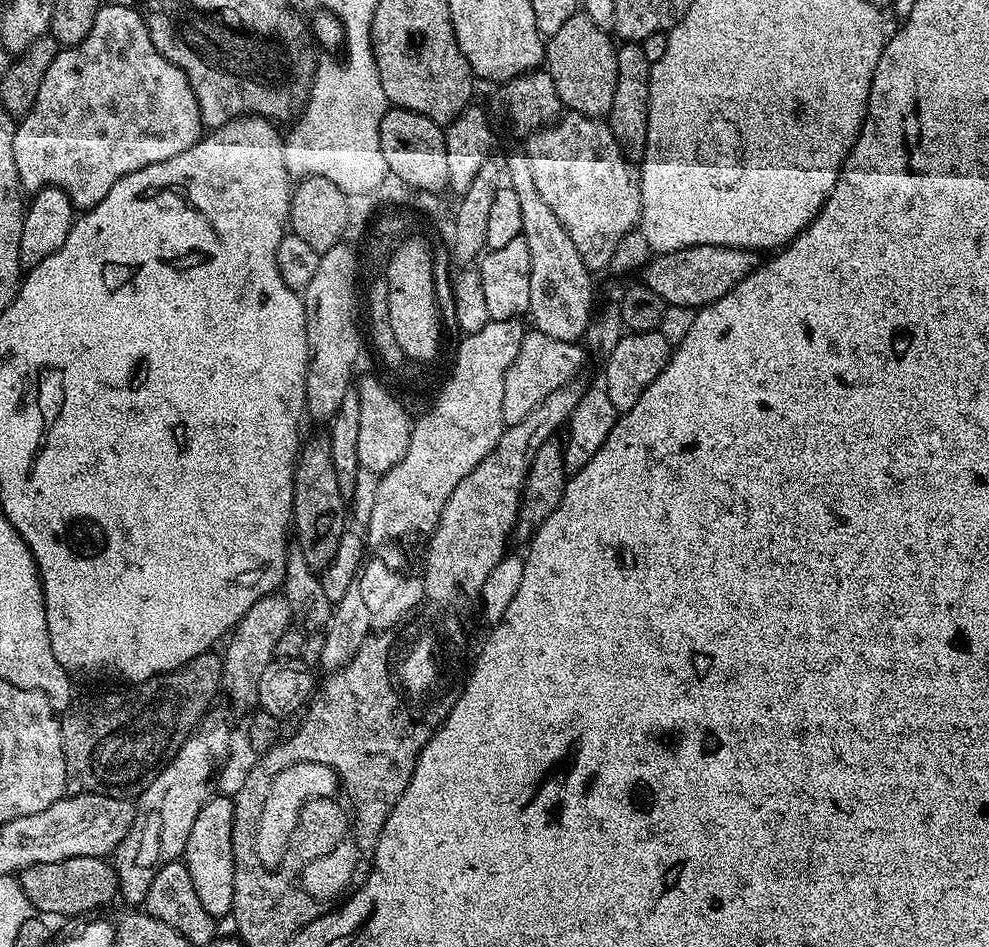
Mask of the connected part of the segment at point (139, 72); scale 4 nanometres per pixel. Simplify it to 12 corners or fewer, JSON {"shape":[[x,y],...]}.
{"shape":[[101,3],[17,123],[25,193],[98,206],[202,139],[143,15]]}

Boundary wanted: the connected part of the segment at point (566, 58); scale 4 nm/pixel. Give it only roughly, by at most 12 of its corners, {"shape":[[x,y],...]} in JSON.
{"shape":[[590,18],[546,40],[546,70],[569,113],[607,117],[617,45]]}

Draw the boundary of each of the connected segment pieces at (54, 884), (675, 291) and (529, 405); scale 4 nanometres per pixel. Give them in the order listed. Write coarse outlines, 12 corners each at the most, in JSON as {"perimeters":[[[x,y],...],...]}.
{"perimeters":[[[113,861],[35,864],[20,881],[33,909],[80,916],[117,899]],[[742,248],[656,254],[642,282],[665,305],[699,310],[758,267]],[[535,330],[506,370],[505,425],[580,372],[584,352]]]}

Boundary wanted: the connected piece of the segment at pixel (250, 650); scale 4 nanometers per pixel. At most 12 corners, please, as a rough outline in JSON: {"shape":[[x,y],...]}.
{"shape":[[282,594],[258,598],[227,637],[223,695],[251,709],[292,624]]}

